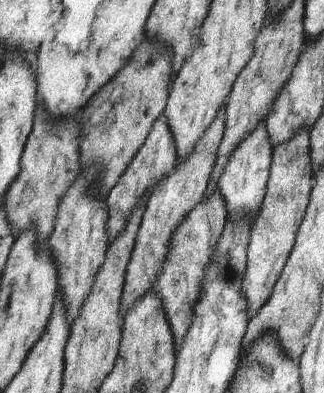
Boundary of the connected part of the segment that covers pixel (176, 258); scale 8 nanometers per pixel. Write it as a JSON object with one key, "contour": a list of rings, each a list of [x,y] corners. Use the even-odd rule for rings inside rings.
{"contour":[[[218,192],[212,193],[210,197],[200,198],[199,205],[184,218],[171,238],[167,262],[164,263],[164,273],[160,275],[155,290],[163,299],[164,313],[167,315],[171,331],[174,333],[175,355],[179,354],[184,335],[190,327],[190,315],[192,315],[192,307],[200,293],[200,281],[204,277],[206,267],[210,265],[214,247],[219,245],[226,218],[227,208],[223,196]]]}

